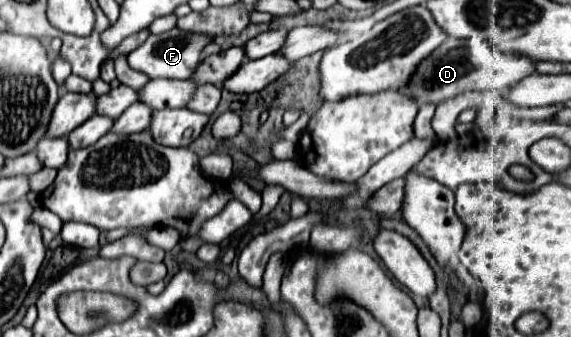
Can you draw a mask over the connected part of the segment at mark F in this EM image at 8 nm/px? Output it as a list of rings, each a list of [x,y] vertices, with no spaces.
[[[173,27],[171,31],[165,31],[161,35],[151,35],[141,47],[137,47],[127,57],[127,63],[131,65],[131,69],[137,69],[137,71],[149,75],[151,79],[157,79],[157,77],[191,79],[195,75],[195,69],[203,63],[203,59],[205,59],[203,49],[209,43],[213,43],[213,39],[209,39],[209,35],[187,33],[187,31],[181,31],[179,27]]]

